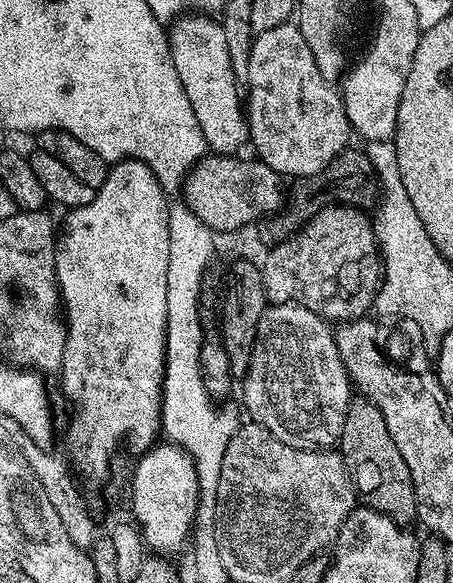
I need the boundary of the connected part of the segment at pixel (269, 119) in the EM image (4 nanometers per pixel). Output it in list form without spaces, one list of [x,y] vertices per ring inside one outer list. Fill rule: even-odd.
[[[291,22],[289,24],[281,24],[275,26],[273,30],[264,30],[257,33],[253,37],[253,44],[251,46],[251,57],[248,59],[248,78],[245,87],[250,90],[248,92],[248,123],[250,125],[250,138],[249,143],[254,144],[256,150],[255,155],[257,159],[265,162],[266,165],[271,166],[281,176],[301,178],[303,176],[314,176],[320,170],[332,162],[332,158],[336,154],[340,154],[351,143],[350,136],[352,137],[352,129],[348,122],[348,114],[344,110],[344,102],[342,101],[342,93],[331,81],[326,80],[316,66],[316,58],[312,58],[312,50],[308,50],[308,42],[304,42],[304,34],[300,34],[297,23]]]

